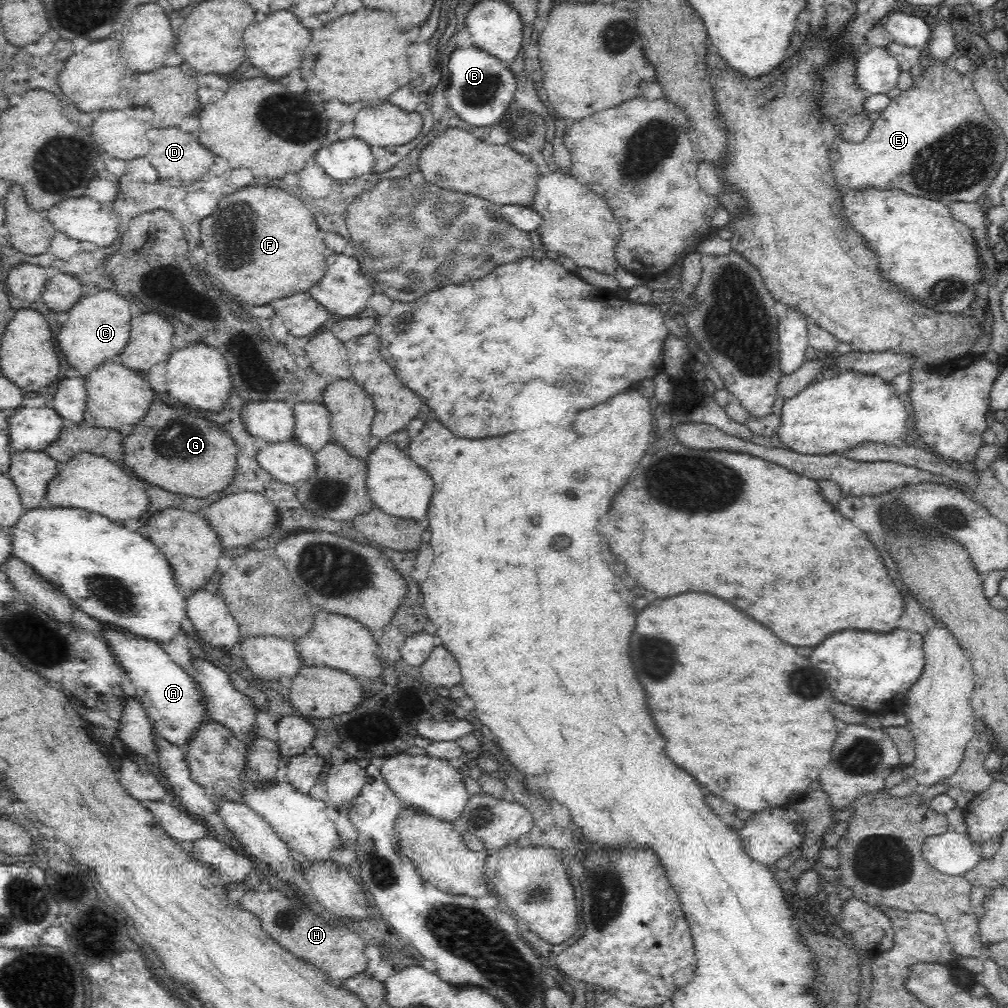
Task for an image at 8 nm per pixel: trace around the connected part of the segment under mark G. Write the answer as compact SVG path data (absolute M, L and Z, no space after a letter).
M158 399L123 442L125 466L140 480L197 500L227 491L232 486L238 451L236 441L218 424L190 416L186 407L166 405Z

